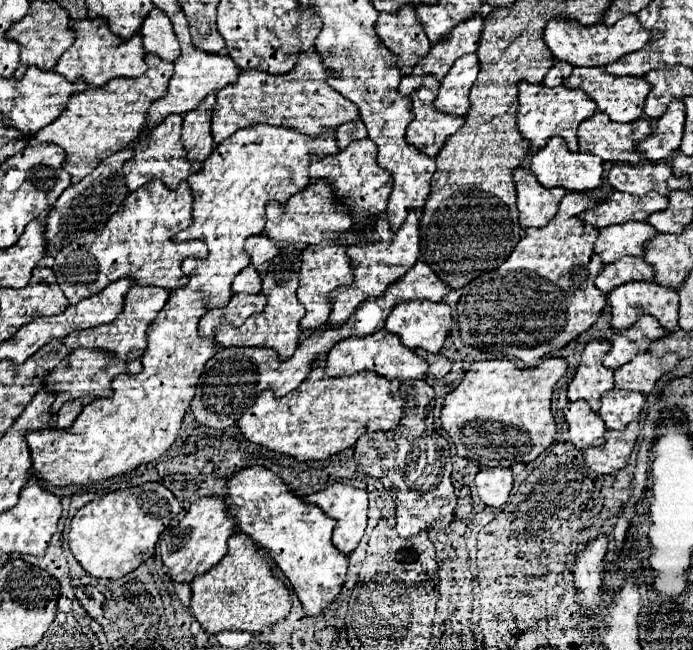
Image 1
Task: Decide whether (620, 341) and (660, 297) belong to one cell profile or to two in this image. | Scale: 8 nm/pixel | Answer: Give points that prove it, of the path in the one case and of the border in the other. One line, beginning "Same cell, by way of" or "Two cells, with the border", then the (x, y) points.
Two cells, with the border (613, 330), (619, 331), (630, 328), (631, 324), (634, 324), (635, 320), (639, 319), (639, 316), (648, 314), (654, 316), (666, 331)

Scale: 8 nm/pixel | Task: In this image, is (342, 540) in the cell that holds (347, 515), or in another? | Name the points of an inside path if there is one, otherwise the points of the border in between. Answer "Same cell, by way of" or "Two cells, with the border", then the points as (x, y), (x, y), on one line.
Same cell, by way of (344, 529)

